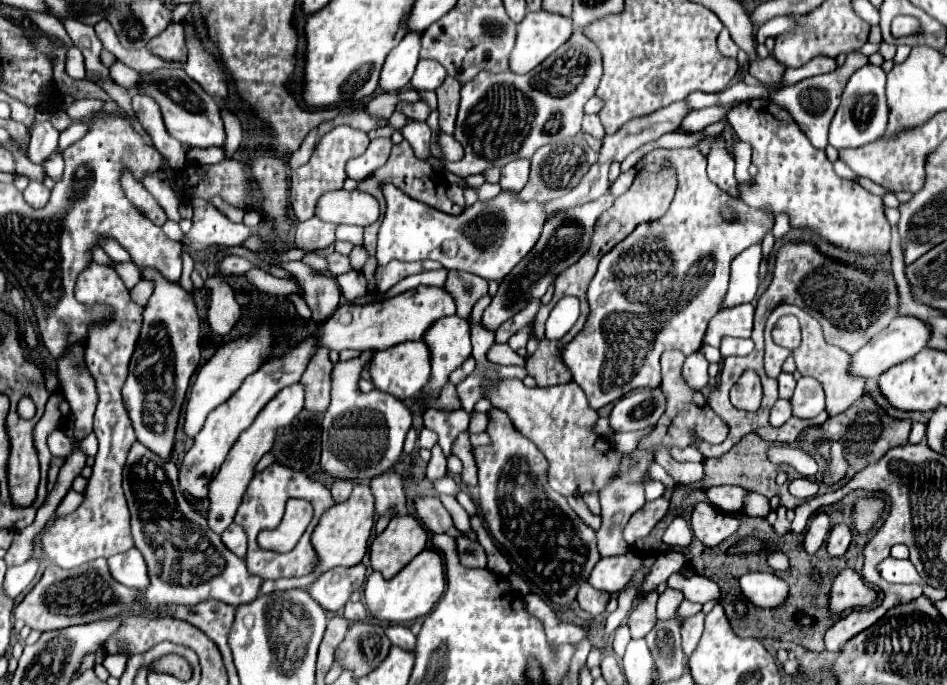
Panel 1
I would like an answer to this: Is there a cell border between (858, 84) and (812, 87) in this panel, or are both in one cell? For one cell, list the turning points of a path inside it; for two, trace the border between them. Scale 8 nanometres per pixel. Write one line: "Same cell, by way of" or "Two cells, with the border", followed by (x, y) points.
Two cells, with the border (829, 144), (829, 127), (840, 105), (844, 88), (850, 76), (868, 63)

